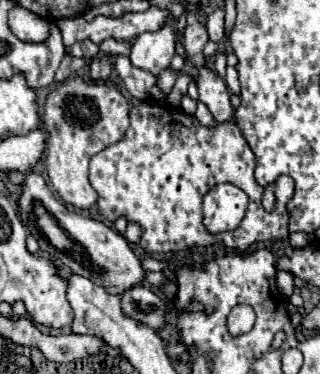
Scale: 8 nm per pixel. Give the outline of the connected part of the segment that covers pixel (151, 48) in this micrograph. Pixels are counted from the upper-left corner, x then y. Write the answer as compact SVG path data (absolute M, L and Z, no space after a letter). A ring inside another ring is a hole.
M167 20L163 28L139 34L129 58L137 68L149 70L151 74L159 76L159 72L165 70L171 58L175 56L175 46L177 46L175 24L173 20Z

